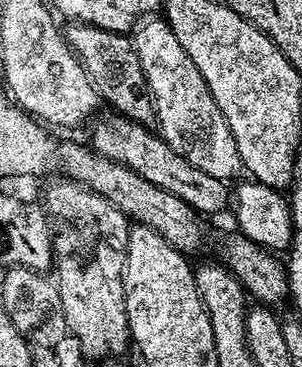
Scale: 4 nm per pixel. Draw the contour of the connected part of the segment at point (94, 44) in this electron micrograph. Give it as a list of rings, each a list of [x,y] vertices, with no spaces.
[[[82,22],[70,25],[68,28],[69,46],[83,64],[89,79],[93,81],[100,101],[104,105],[106,102],[109,108],[124,118],[152,127],[157,120],[157,113],[153,107],[153,93],[149,91],[147,76],[143,76],[143,64],[139,64],[139,56],[133,47],[132,37],[107,32],[103,28],[95,28]]]

